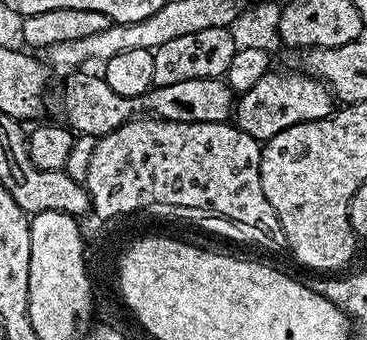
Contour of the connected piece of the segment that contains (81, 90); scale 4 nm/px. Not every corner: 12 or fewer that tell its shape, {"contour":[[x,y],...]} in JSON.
{"contour":[[75,71],[63,113],[96,139],[126,121],[217,123],[237,94],[223,77],[186,77],[136,97]]}

